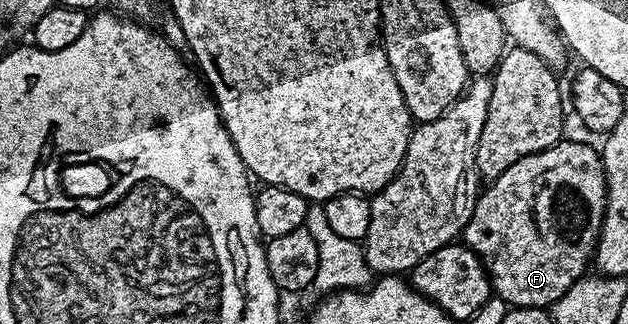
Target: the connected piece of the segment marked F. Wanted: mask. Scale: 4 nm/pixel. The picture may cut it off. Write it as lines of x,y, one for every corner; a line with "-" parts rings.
560,140
556,146
525,156
517,164
509,164
501,176
490,179
475,199
475,207
463,229
462,245
482,260
491,277
494,297
506,302
508,307
551,308
592,265
607,211
607,177
596,147
594,150
587,142
567,141

